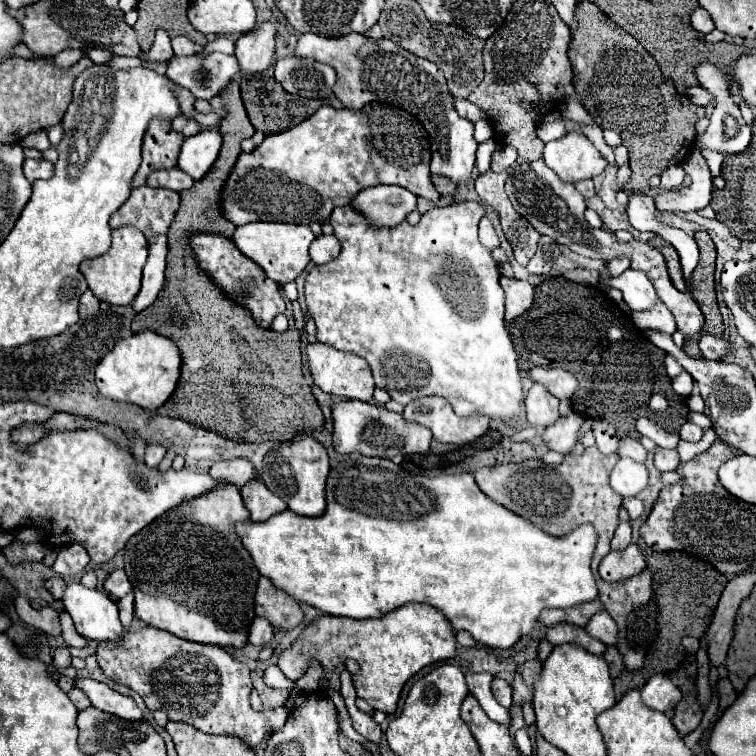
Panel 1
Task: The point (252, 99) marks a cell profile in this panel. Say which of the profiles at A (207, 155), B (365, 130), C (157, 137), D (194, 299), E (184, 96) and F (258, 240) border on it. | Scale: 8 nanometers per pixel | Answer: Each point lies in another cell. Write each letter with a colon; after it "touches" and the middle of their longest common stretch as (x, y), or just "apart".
A: apart
B: touches (298, 123)
C: apart
D: touches (245, 109)
E: apart
F: apart

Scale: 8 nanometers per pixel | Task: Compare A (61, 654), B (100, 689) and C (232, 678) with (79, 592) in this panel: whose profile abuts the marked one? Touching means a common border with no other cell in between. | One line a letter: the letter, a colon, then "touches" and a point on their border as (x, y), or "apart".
A: apart
B: apart
C: touches (113, 640)

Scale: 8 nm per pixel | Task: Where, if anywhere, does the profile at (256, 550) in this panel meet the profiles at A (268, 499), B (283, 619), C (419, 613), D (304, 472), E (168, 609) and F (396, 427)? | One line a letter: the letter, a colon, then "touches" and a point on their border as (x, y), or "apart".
A: touches (270, 517)
B: touches (280, 588)
C: touches (394, 609)
D: touches (325, 499)
E: touches (245, 547)
F: touches (369, 456)

